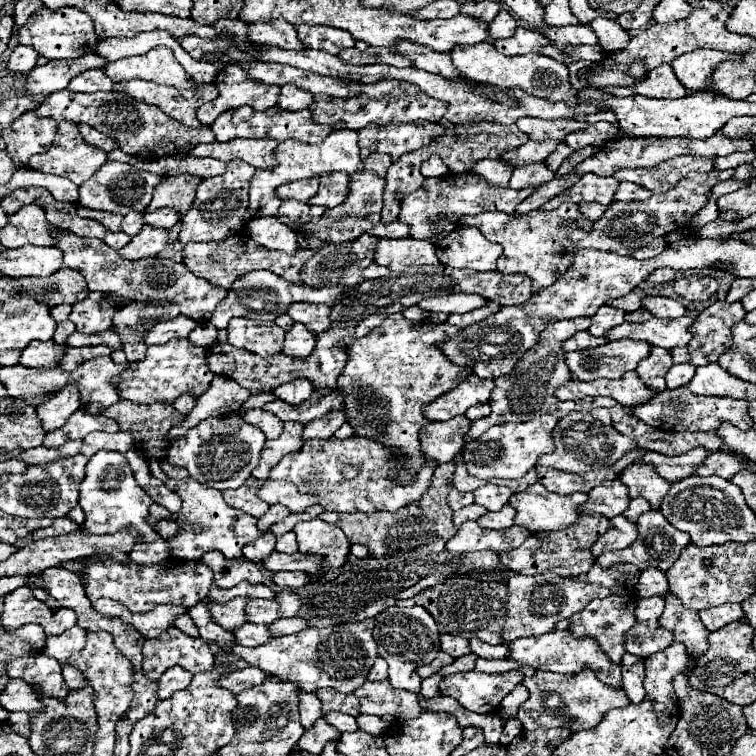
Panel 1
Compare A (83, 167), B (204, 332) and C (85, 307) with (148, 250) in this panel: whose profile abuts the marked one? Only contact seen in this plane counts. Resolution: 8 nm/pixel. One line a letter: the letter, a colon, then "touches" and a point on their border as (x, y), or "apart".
A: apart
B: apart
C: apart

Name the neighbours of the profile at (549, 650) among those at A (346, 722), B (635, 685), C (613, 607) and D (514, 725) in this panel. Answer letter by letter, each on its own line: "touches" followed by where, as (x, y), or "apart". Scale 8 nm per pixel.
A: apart
B: touches (620, 675)
C: touches (596, 643)
D: apart

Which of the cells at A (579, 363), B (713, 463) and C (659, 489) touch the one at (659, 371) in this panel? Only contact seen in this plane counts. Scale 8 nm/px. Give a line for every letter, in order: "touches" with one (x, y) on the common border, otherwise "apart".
A: touches (644, 358)
B: apart
C: apart

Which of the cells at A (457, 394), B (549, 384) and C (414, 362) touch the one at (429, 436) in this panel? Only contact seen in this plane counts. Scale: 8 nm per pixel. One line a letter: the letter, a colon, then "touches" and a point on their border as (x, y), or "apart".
A: touches (445, 420)
B: touches (468, 432)
C: touches (419, 442)

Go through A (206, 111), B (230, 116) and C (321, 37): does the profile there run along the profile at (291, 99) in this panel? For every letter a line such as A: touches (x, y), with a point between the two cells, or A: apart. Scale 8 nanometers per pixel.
A: touches (277, 96)
B: touches (289, 111)
C: apart

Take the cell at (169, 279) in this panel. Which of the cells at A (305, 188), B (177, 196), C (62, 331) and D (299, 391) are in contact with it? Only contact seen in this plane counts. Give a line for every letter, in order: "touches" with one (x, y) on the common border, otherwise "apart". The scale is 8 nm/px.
A: apart
B: apart
C: apart
D: apart

